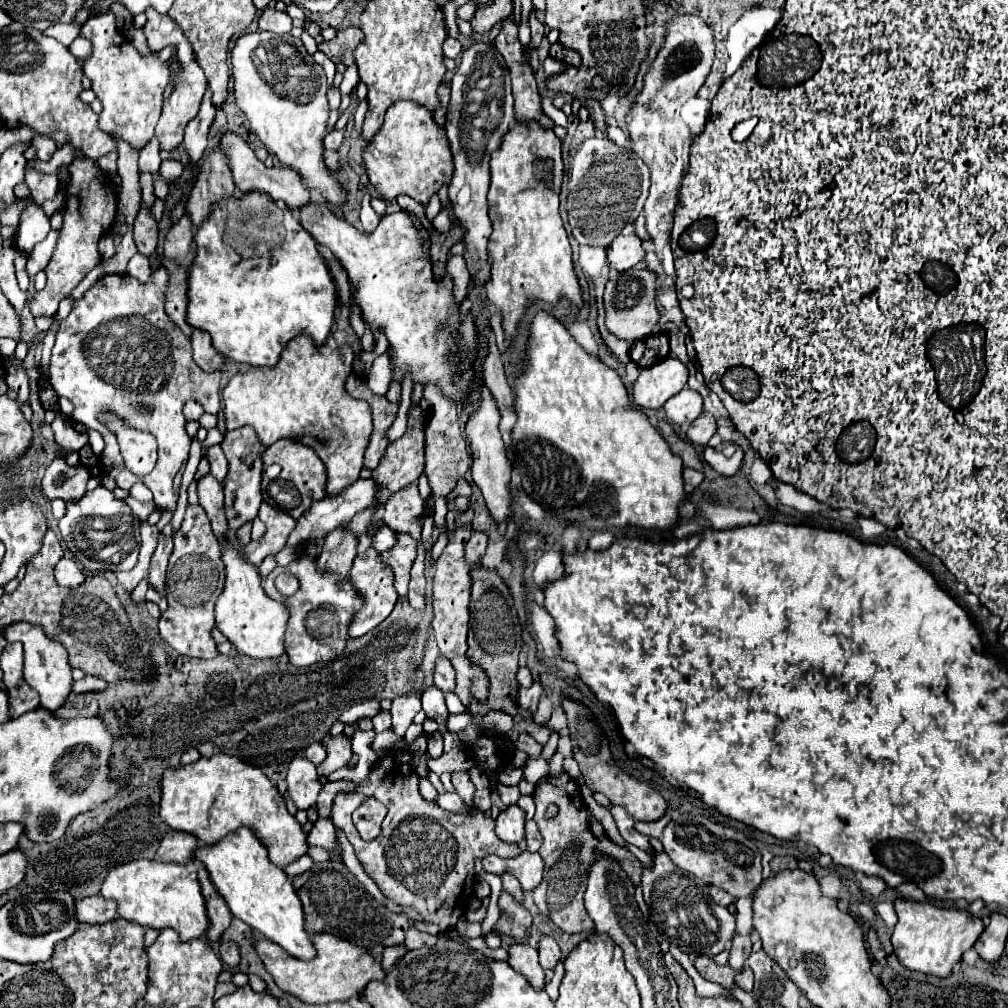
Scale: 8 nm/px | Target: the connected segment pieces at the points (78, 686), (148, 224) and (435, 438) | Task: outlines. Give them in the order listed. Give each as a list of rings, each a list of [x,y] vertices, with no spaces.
[[[85,675],[81,681],[71,683],[73,693],[101,693],[105,689],[107,689],[107,683],[101,681],[99,677],[93,677],[93,675]]]
[[[141,207],[135,223],[133,223],[133,239],[137,245],[137,251],[141,255],[151,255],[157,245],[157,223],[151,217],[151,209]]]
[[[441,389],[437,393],[423,393],[423,397],[427,399],[427,403],[431,403],[431,419],[425,425],[425,477],[429,479],[431,491],[435,493],[433,519],[436,526],[440,529],[439,537],[432,548],[432,557],[430,560],[430,565],[434,568],[437,559],[443,553],[448,543],[449,531],[446,523],[448,509],[445,495],[449,491],[453,491],[453,487],[457,485],[457,479],[465,477],[465,471],[469,469],[469,453],[467,453],[467,443],[465,443],[465,439],[461,435],[461,425],[459,425],[455,403],[449,401],[441,393]]]

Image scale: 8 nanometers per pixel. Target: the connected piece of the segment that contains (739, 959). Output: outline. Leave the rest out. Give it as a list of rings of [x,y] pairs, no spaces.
[[[735,935],[733,941],[731,941],[731,949],[729,949],[729,967],[733,971],[743,971],[745,967],[745,961],[751,953],[751,939],[749,937],[741,937],[741,935]]]

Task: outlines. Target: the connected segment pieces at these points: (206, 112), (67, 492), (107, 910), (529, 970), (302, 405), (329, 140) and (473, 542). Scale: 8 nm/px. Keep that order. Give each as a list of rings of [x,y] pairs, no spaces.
[[[207,87],[207,93],[203,97],[203,103],[201,103],[201,109],[197,113],[195,119],[191,119],[185,127],[185,149],[187,153],[191,155],[191,163],[193,165],[205,151],[207,147],[207,131],[209,131],[209,125],[215,117],[215,105],[211,101],[211,93],[209,93],[209,87]]]
[[[53,459],[53,463],[47,467],[41,487],[43,493],[49,499],[77,499],[85,493],[85,485],[89,481],[91,473],[85,465],[67,465],[63,459]]]
[[[101,895],[85,897],[75,903],[77,905],[77,921],[81,923],[105,923],[113,921],[117,917],[117,907],[113,901],[105,901]]]
[[[513,943],[509,947],[509,965],[517,969],[517,973],[525,975],[527,981],[533,985],[533,989],[545,987],[545,973],[537,961],[537,949],[533,949],[527,943]]]
[[[295,337],[275,367],[235,375],[223,389],[227,429],[249,425],[257,431],[265,447],[279,439],[297,439],[313,447],[327,467],[327,493],[341,493],[341,489],[359,479],[363,449],[373,429],[367,401],[349,397],[343,387],[351,373],[351,363],[351,351],[319,351],[311,341]]]
[[[341,127],[341,129],[333,129],[333,131],[323,139],[325,147],[337,151],[337,149],[341,147],[341,143],[343,143],[343,135],[345,135],[345,127]]]
[[[473,531],[473,533],[471,533],[471,539],[469,539],[467,545],[465,545],[465,559],[467,559],[467,563],[469,563],[471,567],[477,565],[477,563],[483,559],[485,547],[487,547],[487,533],[483,533],[483,531]]]

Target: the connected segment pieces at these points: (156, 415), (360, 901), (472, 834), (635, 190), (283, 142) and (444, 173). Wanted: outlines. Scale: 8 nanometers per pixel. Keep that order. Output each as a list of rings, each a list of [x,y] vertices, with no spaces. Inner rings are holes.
[[[161,265],[155,269],[153,277],[147,283],[139,283],[131,275],[105,275],[101,277],[81,299],[75,301],[69,317],[59,325],[55,347],[51,351],[51,385],[57,395],[67,397],[73,403],[73,421],[83,423],[89,429],[95,429],[101,433],[105,441],[105,449],[101,453],[101,465],[103,471],[117,481],[117,487],[131,489],[137,481],[147,485],[153,493],[153,501],[161,509],[175,509],[177,497],[179,497],[179,485],[181,475],[185,471],[187,459],[189,459],[189,445],[191,437],[185,433],[185,417],[183,417],[183,405],[189,399],[195,399],[203,405],[207,413],[219,413],[221,409],[221,373],[205,373],[195,361],[191,351],[189,337],[183,335],[183,331],[167,317],[165,313],[165,291],[169,287],[169,269]],[[137,403],[149,403],[153,407],[151,415],[139,415],[133,413],[133,405]],[[101,413],[113,413],[119,417],[125,417],[127,425],[133,425],[133,429],[141,429],[147,433],[153,433],[157,439],[157,465],[155,469],[145,475],[137,477],[133,475],[125,465],[123,457],[119,453],[117,435],[97,419]]]
[[[315,863],[303,875],[293,877],[293,887],[301,897],[309,935],[333,933],[341,939],[355,941],[361,947],[373,947],[379,943],[383,947],[397,945],[405,937],[407,919],[403,915],[391,913],[387,907],[377,905],[375,899],[367,893],[367,889],[355,879],[353,873],[349,873],[349,869],[343,863]]]
[[[393,759],[393,763],[391,763],[391,767],[383,767],[382,762],[377,762],[376,765],[372,767],[369,773],[369,779],[367,779],[367,783],[357,783],[355,785],[355,789],[353,791],[349,791],[349,793],[337,793],[337,797],[333,799],[333,809],[331,809],[331,821],[337,825],[337,829],[341,829],[341,831],[345,831],[345,835],[347,835],[347,839],[349,839],[349,843],[353,845],[353,849],[355,849],[355,855],[357,855],[357,859],[359,859],[359,863],[363,865],[363,869],[365,869],[365,873],[377,883],[377,887],[387,895],[387,899],[391,899],[391,901],[395,901],[397,905],[401,905],[401,907],[411,907],[411,909],[415,909],[425,921],[431,921],[431,923],[435,923],[435,925],[439,925],[441,929],[449,929],[449,927],[455,927],[455,923],[457,923],[457,919],[459,919],[459,915],[461,913],[465,913],[465,909],[467,909],[467,905],[469,905],[469,901],[471,901],[471,897],[473,897],[473,885],[475,885],[475,859],[481,859],[481,857],[485,857],[485,855],[489,855],[489,853],[495,853],[497,857],[517,857],[519,855],[519,847],[517,845],[509,845],[509,843],[503,843],[497,835],[495,835],[495,821],[493,819],[489,819],[489,817],[485,817],[481,811],[477,811],[475,807],[473,807],[473,803],[469,801],[469,805],[471,805],[471,811],[469,811],[469,817],[461,817],[461,815],[455,815],[455,813],[449,813],[449,811],[445,811],[445,809],[441,809],[437,803],[431,803],[431,801],[425,801],[423,797],[421,797],[421,793],[419,793],[419,775],[415,775],[415,773],[409,773],[409,775],[403,775],[403,768],[398,766],[399,759]],[[369,797],[375,797],[375,799],[379,799],[381,803],[385,803],[387,805],[387,817],[385,817],[385,821],[383,821],[383,831],[381,831],[381,835],[377,837],[377,839],[373,839],[373,841],[363,841],[361,837],[355,837],[355,829],[353,829],[353,821],[351,821],[351,813],[356,810],[365,799],[369,799]]]
[[[587,139],[583,145],[575,151],[569,171],[569,199],[567,199],[567,213],[569,213],[569,225],[571,233],[577,239],[579,245],[599,245],[609,247],[611,241],[623,231],[627,223],[633,223],[643,209],[643,203],[647,199],[649,191],[649,169],[647,165],[631,151],[617,147],[611,139]]]
[[[243,33],[233,45],[231,67],[235,101],[265,147],[273,151],[283,165],[293,165],[309,189],[317,189],[327,201],[341,205],[345,201],[345,191],[329,175],[321,157],[321,139],[329,117],[325,97],[327,79],[323,67],[305,51],[301,39],[289,33]]]
[[[397,101],[393,107],[387,109],[385,123],[381,131],[373,137],[373,141],[365,147],[363,159],[371,185],[385,201],[397,199],[399,195],[409,195],[419,203],[427,203],[433,195],[439,193],[439,187],[449,185],[453,177],[453,157],[449,151],[445,129],[437,127],[437,121],[433,121],[433,113],[429,113],[421,105],[413,105],[411,101]]]

